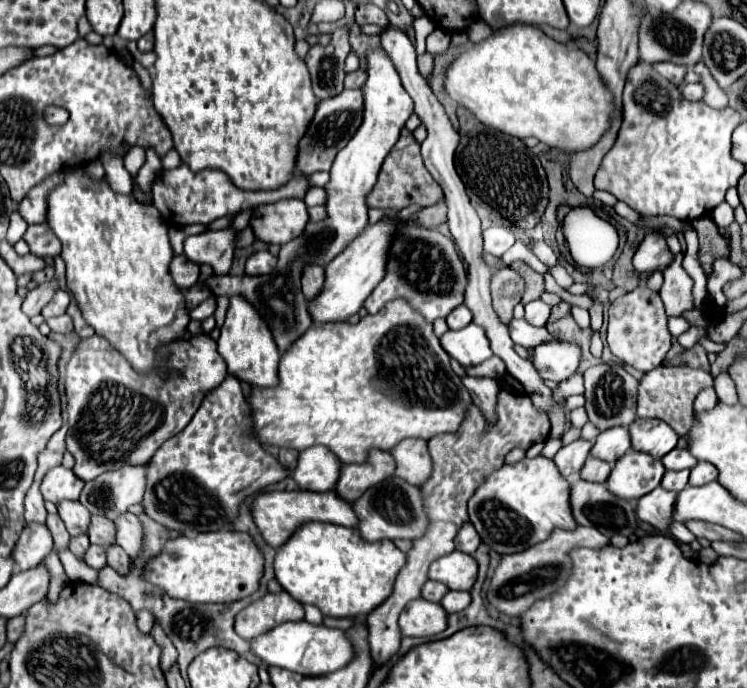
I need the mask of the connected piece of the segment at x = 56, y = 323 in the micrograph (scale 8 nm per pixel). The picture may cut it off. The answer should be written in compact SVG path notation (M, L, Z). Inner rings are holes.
M68 314L58 316L58 318L50 318L50 320L46 320L46 324L52 328L52 332L60 332L60 334L70 334L74 330L72 318Z

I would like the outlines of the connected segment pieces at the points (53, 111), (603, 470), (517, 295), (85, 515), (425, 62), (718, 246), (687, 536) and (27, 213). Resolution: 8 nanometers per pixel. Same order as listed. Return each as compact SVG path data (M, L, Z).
M54 106L46 110L46 122L48 124L56 126L56 124L64 124L66 120L68 120L68 112L66 110L60 110L60 108L54 108Z
M590 456L584 464L584 468L580 470L580 478L588 480L588 482L606 482L610 470L612 470L612 466L608 462Z
M512 268L496 270L492 276L492 302L498 318L508 324L512 320L512 310L524 294L524 280Z
M62 502L58 504L60 518L64 520L70 536L80 536L88 532L88 522L92 514L80 502Z
M424 52L418 56L418 68L420 68L420 74L422 76L428 76L434 68L434 56L430 52Z
M700 218L692 222L692 226L698 230L698 238L700 238L700 248L698 248L700 266L704 268L706 276L710 276L714 260L730 256L730 244L718 232L718 226L710 218Z
M674 522L674 526L670 528L668 534L674 536L676 540L680 540L680 542L686 542L686 544L690 544L692 540L696 540L696 536L684 526L684 522Z
M56 172L48 176L40 186L34 186L26 198L20 202L18 212L28 224L42 224L44 222L44 210L48 210L48 190L56 186L56 182L64 182L64 174Z

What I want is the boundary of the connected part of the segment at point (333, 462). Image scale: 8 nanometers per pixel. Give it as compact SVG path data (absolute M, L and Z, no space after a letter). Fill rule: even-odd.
M312 446L300 452L298 466L294 470L294 480L302 490L312 492L328 492L336 486L336 478L340 476L340 458L332 458L332 452L322 446Z

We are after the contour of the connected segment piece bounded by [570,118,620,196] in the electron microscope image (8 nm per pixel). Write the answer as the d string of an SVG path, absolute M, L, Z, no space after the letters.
M616 118L612 122L612 128L608 130L608 134L604 134L604 138L592 146L590 150L584 150L580 154L572 154L570 156L570 178L574 182L574 186L584 194L584 196L592 196L594 194L594 174L604 158L604 154L614 146L616 142L616 134L620 128L620 120Z

